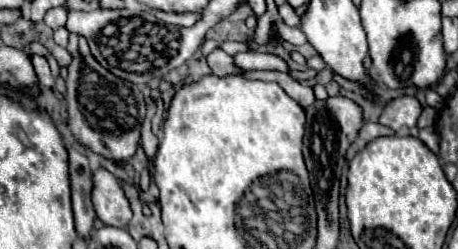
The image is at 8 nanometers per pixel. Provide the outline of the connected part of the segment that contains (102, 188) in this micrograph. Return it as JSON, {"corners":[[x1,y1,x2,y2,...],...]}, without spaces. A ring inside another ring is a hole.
{"corners":[[97,169,93,173,93,191,91,191,93,207,97,217,105,225,125,227,133,217,129,201,119,185,119,181,105,169]]}

